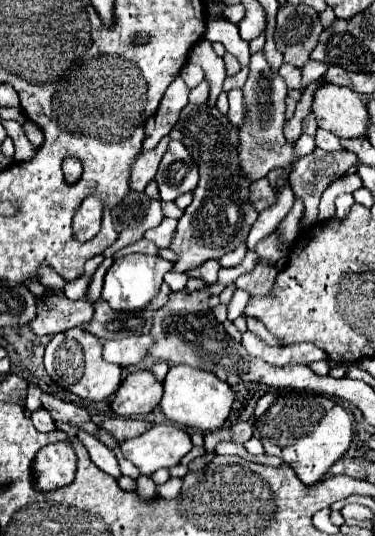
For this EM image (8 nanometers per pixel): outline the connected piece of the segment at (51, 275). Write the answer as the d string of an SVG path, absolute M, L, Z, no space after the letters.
M43 267L43 269L39 271L39 277L41 277L41 275L45 275L45 279L41 279L41 283L43 283L45 287L49 287L51 291L57 291L57 293L63 293L63 291L65 291L65 281L63 281L53 269Z

